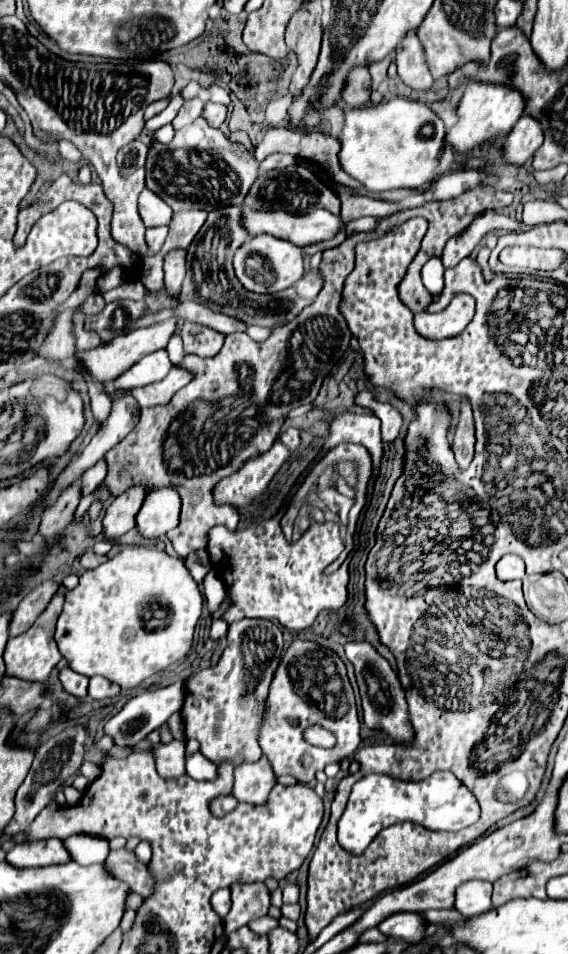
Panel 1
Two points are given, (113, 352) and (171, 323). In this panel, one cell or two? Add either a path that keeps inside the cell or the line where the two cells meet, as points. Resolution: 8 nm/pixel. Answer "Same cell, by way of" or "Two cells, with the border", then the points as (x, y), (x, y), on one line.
Same cell, by way of (134, 337)

